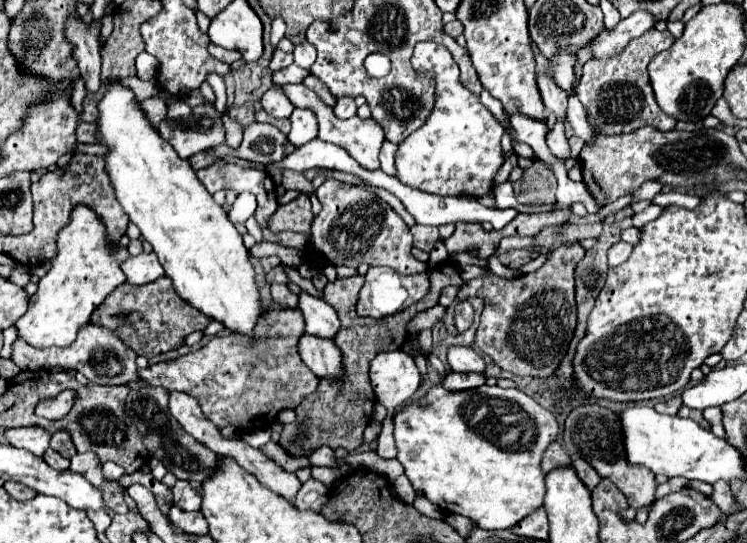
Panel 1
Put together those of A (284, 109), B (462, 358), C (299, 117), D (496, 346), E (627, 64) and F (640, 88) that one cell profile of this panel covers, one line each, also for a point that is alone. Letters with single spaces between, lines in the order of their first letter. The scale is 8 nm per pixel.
A
B
C
D
E F

